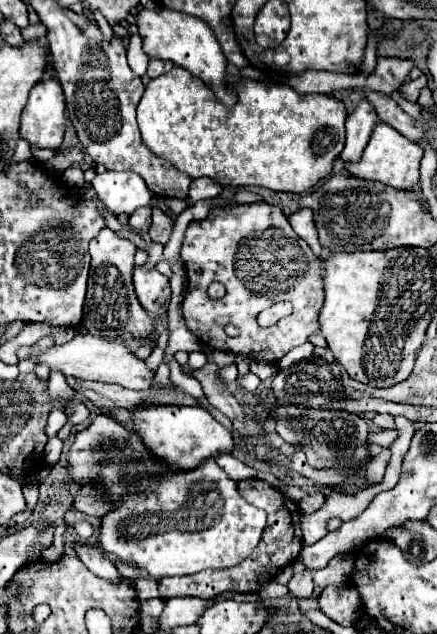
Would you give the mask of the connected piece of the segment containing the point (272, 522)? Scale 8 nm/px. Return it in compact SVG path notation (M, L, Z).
M244 479L238 481L240 495L254 507L264 509L268 513L268 523L262 533L260 543L252 551L248 559L244 559L238 567L230 567L226 571L200 571L194 575L182 575L182 577L164 577L158 581L158 593L162 599L170 599L174 595L188 595L188 597L216 597L224 591L238 591L238 593L258 593L266 583L270 583L278 571L282 571L286 565L294 563L302 549L302 531L300 531L300 509L298 505L286 497L280 489L268 485L260 479Z

